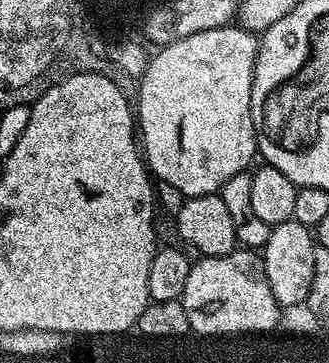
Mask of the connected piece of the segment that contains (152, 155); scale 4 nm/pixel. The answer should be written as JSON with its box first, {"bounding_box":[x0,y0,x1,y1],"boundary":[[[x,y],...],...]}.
{"bounding_box":[137,24,259,198],"boundary":[[[238,24],[213,28],[209,32],[197,32],[197,36],[185,36],[173,44],[156,49],[151,54],[151,63],[143,77],[138,79],[137,130],[141,135],[141,150],[145,155],[146,165],[156,179],[168,182],[175,190],[180,190],[187,198],[196,198],[202,194],[218,194],[222,191],[229,176],[244,173],[250,167],[250,157],[257,149],[255,145],[255,125],[251,115],[251,89],[253,88],[253,68],[259,51],[259,38],[252,31],[243,29]]]}

